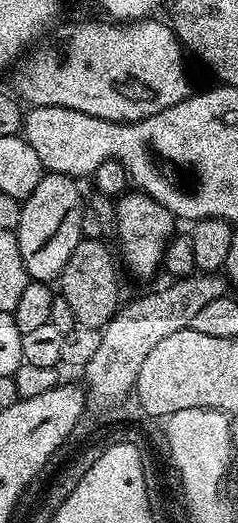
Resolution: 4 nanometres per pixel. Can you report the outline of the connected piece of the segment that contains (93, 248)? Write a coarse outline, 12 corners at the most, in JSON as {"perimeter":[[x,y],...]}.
{"perimeter":[[82,239],[58,278],[76,324],[103,330],[122,304],[116,261]]}

